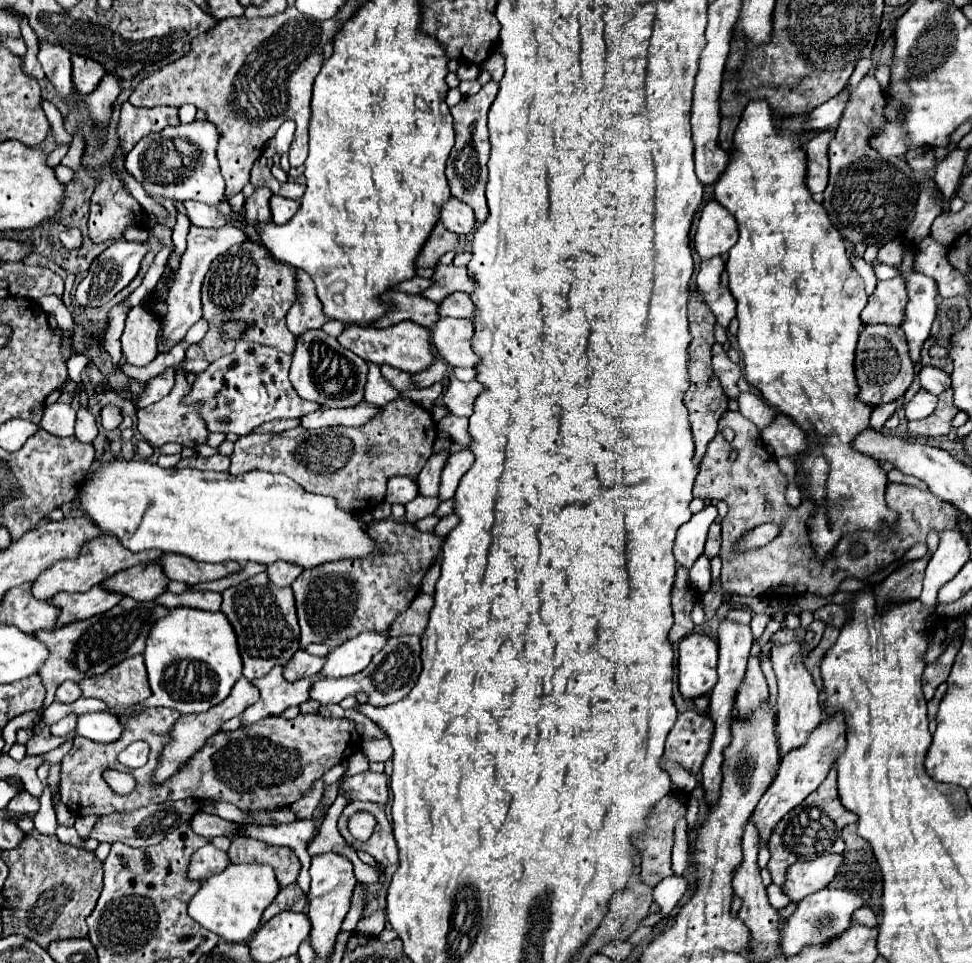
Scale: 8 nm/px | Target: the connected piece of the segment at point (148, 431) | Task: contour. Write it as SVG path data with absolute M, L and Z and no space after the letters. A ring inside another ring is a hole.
M177 373L175 387L171 389L171 393L165 399L161 399L159 403L155 403L147 409L137 411L137 429L147 443L151 443L153 447L161 447L165 443L179 443L179 445L189 447L189 449L195 449L197 445L207 443L209 433L205 429L203 419L199 417L199 405L195 405L195 407L183 407L181 405L181 399L189 389L191 389L191 385L187 383L185 373Z

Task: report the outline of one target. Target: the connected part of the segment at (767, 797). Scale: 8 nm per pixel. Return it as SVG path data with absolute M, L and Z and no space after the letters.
M839 713L839 715L833 715L831 719L825 717L803 747L787 753L781 759L781 767L775 781L771 783L771 787L767 789L767 793L763 795L763 799L753 811L753 823L759 831L759 847L765 847L769 843L769 837L775 825L823 783L823 779L827 777L829 769L835 763L835 757L839 757L843 751L845 751L845 723L843 723L843 715Z

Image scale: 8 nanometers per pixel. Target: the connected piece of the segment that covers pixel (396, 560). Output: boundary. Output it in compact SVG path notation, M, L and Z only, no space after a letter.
M391 519L375 521L367 531L371 539L377 539L375 543L379 543L379 555L371 555L371 559L339 559L335 563L323 563L323 567L303 571L291 585L301 625L301 649L307 649L307 645L311 643L325 643L329 649L333 649L365 631L387 631L397 613L401 609L407 609L413 597L417 597L417 593L421 591L421 579L435 563L443 545L443 539L433 535L431 531L421 533L415 529L415 525L395 523Z

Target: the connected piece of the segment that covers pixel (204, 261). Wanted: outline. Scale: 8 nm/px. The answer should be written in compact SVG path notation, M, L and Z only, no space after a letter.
M189 227L187 233L187 251L181 257L181 269L175 273L175 279L171 283L169 295L167 295L167 315L161 319L159 335L157 335L157 351L167 353L171 351L187 333L187 329L201 319L201 283L205 279L205 273L209 271L211 261L225 253L231 245L239 245L245 241L245 235L233 227L219 227L219 229L201 229L201 227Z

